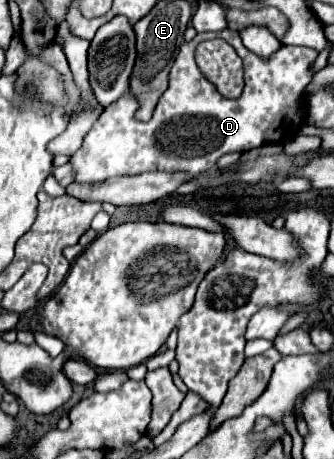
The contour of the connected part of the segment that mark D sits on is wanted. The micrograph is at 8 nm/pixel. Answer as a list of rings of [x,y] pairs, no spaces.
[[[222,30],[216,32],[214,38],[224,38],[242,60],[246,60],[246,92],[236,98],[228,100],[218,94],[214,84],[210,84],[202,72],[198,70],[194,62],[194,48],[200,42],[200,38],[194,38],[192,42],[184,42],[180,48],[180,54],[170,70],[170,88],[162,94],[157,105],[156,112],[150,122],[136,120],[138,100],[128,94],[112,102],[104,108],[98,122],[92,126],[92,130],[86,134],[82,148],[70,158],[70,164],[74,168],[74,182],[78,184],[96,184],[104,182],[112,176],[134,176],[142,172],[186,172],[190,176],[200,176],[208,170],[216,168],[216,162],[220,156],[228,152],[248,152],[252,148],[260,148],[262,144],[284,144],[288,138],[294,138],[294,134],[300,132],[300,126],[304,124],[306,114],[306,88],[314,80],[314,60],[318,56],[316,50],[304,48],[304,46],[280,46],[278,52],[274,52],[268,58],[262,58],[254,52],[250,52],[242,42],[236,30]]]

